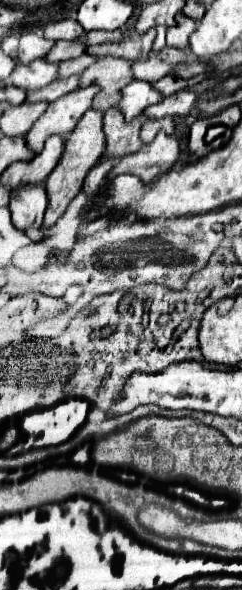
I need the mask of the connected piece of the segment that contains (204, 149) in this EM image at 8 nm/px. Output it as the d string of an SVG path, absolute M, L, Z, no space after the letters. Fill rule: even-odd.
M198 117L196 123L190 129L190 141L188 141L190 153L194 153L198 157L204 157L206 153L210 153L210 145L204 141L206 129L208 129L208 119L206 117Z

